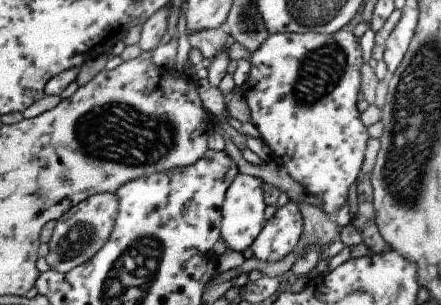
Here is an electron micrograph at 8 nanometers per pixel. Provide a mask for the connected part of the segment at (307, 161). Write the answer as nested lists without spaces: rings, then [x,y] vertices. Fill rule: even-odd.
[[[343,29],[330,34],[316,33],[314,31],[304,33],[273,33],[266,37],[264,42],[249,56],[248,62],[250,64],[249,72],[240,86],[240,93],[246,101],[250,116],[251,114],[258,116],[260,139],[265,144],[270,142],[270,148],[284,148],[284,166],[287,173],[309,193],[319,196],[321,202],[320,209],[333,218],[340,206],[346,202],[348,186],[357,179],[357,174],[359,173],[363,161],[365,144],[369,139],[367,127],[362,124],[360,115],[356,109],[356,101],[360,98],[359,70],[363,63],[359,40],[357,40],[350,31],[344,31]]]

